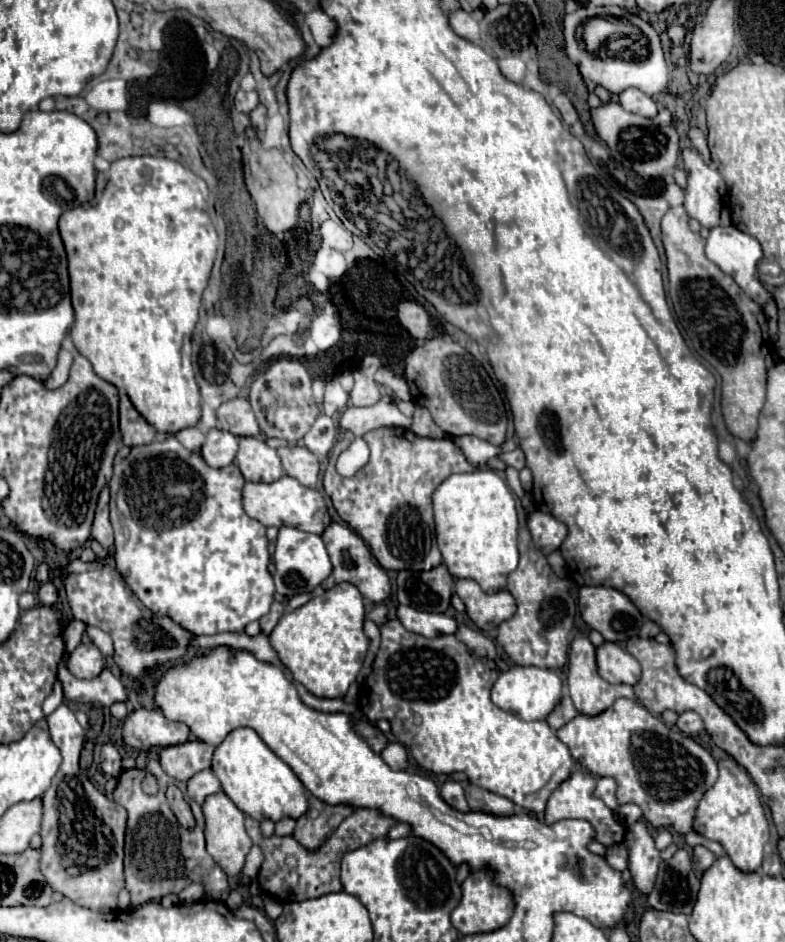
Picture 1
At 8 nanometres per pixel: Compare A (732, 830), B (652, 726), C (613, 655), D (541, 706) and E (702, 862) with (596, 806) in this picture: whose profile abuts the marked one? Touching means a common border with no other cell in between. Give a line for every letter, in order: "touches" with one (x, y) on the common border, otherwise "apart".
A: apart
B: touches (589, 772)
C: apart
D: apart
E: apart

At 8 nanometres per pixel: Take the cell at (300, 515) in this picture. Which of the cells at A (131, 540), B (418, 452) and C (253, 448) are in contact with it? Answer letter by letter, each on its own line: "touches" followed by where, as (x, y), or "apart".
A: touches (246, 512)
B: touches (326, 497)
C: touches (266, 482)

